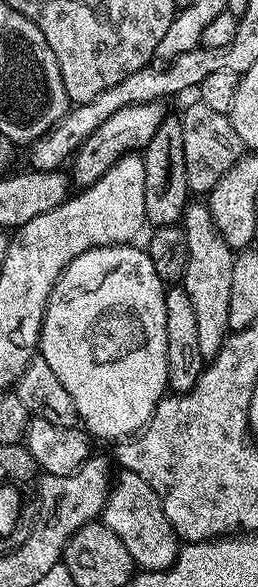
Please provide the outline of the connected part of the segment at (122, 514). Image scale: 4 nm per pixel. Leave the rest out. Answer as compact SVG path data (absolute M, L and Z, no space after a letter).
M123 470L117 472L100 519L108 529L112 529L112 533L116 533L116 537L120 537L120 541L124 541L128 553L142 571L165 571L178 560L180 540L168 517L164 517L160 497L156 497L152 485L136 477L136 473Z

